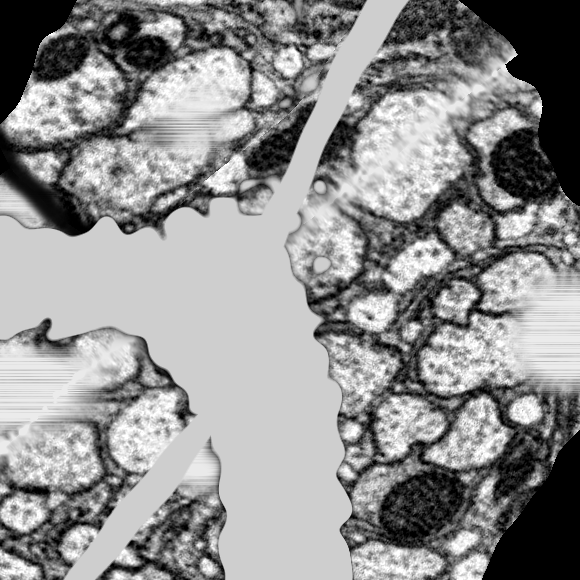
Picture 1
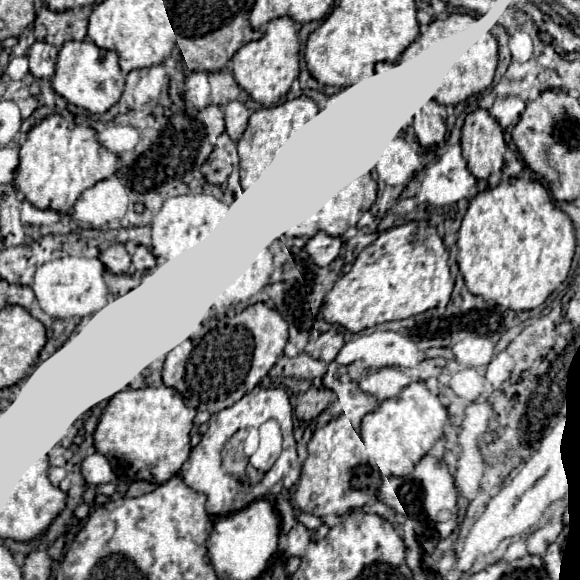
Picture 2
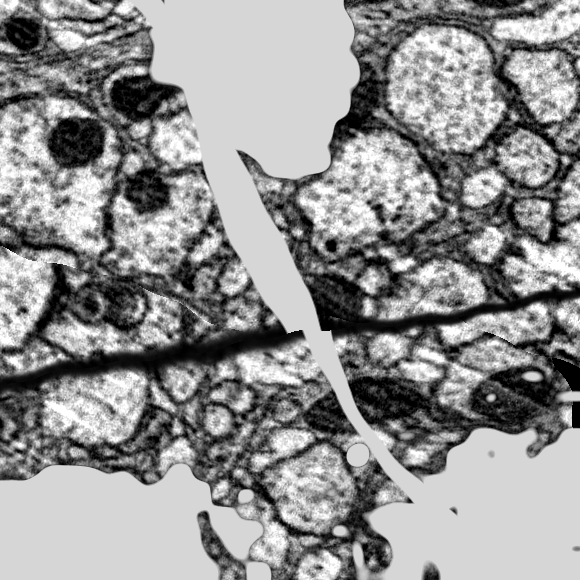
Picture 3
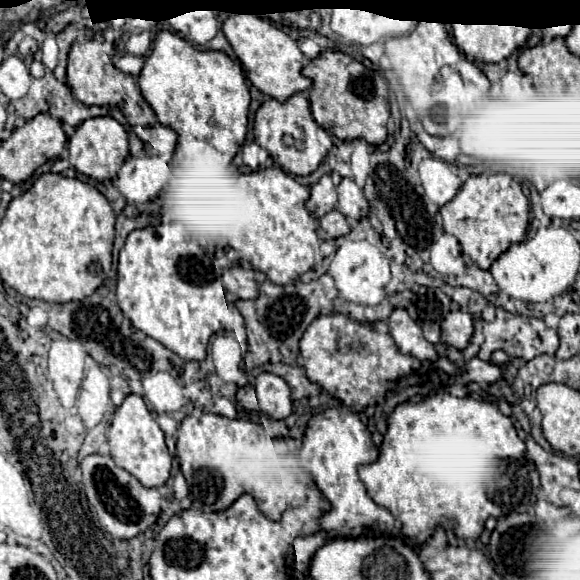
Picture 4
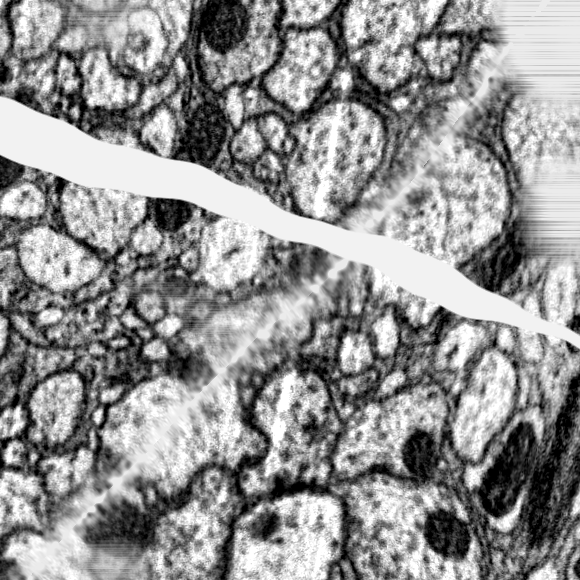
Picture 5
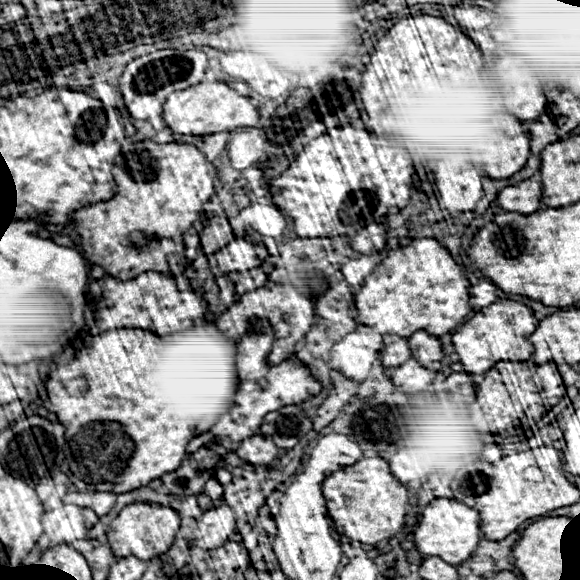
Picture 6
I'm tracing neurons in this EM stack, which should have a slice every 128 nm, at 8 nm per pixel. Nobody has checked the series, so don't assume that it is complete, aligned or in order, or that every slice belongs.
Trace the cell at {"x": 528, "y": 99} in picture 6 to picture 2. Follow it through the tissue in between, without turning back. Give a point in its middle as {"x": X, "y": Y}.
{"x": 556, "y": 138}

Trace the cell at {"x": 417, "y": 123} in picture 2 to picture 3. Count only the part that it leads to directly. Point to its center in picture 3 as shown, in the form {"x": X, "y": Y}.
{"x": 535, "y": 216}

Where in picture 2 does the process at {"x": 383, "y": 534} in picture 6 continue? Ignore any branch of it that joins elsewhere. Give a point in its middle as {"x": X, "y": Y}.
{"x": 61, "y": 158}

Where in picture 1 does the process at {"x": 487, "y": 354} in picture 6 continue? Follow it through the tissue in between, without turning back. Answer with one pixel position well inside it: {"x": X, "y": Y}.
{"x": 401, "y": 420}

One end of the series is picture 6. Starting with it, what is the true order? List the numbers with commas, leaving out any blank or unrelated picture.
6, 4, 5, 3, 2, 1

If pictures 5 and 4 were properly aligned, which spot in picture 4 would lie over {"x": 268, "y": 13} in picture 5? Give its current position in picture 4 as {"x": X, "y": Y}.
{"x": 318, "y": 81}

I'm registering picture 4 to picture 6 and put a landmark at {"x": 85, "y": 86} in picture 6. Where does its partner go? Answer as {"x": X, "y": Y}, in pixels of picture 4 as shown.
{"x": 146, "y": 562}

